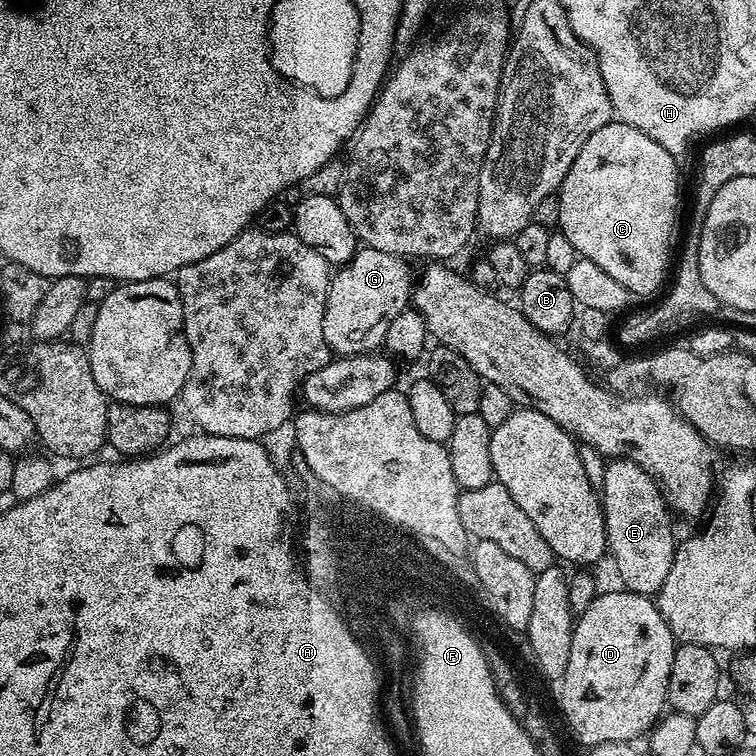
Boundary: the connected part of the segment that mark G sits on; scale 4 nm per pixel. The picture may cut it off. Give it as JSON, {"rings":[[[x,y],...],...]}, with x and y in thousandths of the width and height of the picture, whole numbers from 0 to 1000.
{"rings":[[[476,325],[458,348],[448,351],[438,361],[431,389],[431,415],[426,421],[426,442],[434,455],[435,467],[446,472],[485,471],[507,456],[516,426],[521,426],[521,421],[526,421],[526,415],[532,415],[532,410],[541,406],[545,396],[548,360],[545,365],[545,354],[540,349],[544,348],[533,339]]]}

